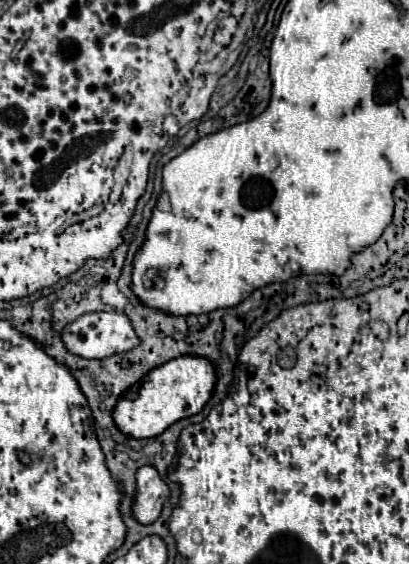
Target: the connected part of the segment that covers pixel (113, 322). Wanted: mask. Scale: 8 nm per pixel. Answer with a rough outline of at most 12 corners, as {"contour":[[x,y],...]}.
{"contour":[[88,313],[62,329],[68,353],[106,359],[138,337],[124,313]]}

